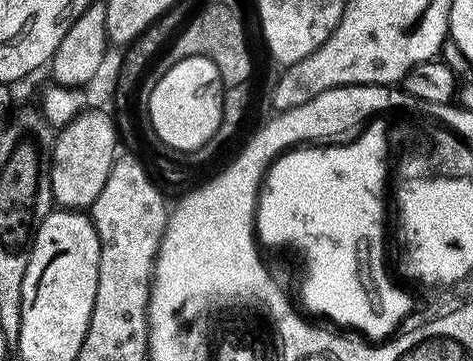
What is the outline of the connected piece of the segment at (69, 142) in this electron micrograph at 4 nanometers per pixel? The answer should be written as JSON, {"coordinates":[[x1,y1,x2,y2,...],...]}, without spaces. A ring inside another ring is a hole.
{"coordinates":[[86,110,59,132,55,153,52,155,51,189,55,204,63,210,86,211,104,191,118,159,116,149,120,135,111,114]]}

